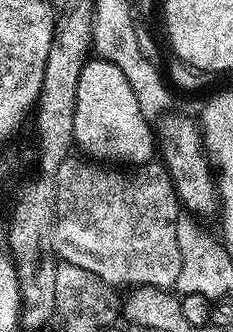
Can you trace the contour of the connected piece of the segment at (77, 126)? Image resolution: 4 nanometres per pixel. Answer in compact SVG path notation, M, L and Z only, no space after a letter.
M100 56L90 57L79 72L73 141L82 155L102 164L120 164L128 168L141 166L155 158L154 127L139 108L139 100L135 100L135 92L131 92L127 76Z

